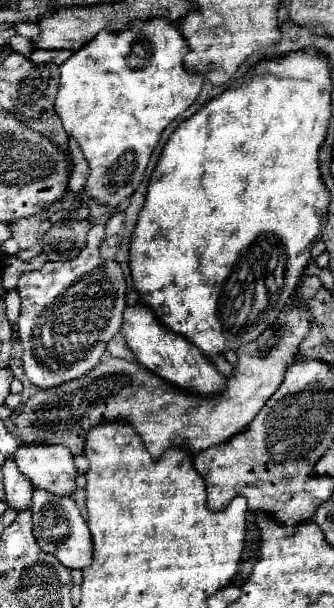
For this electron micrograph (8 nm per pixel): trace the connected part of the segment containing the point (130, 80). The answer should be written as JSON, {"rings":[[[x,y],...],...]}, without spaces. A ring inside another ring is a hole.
{"rings":[[[151,18],[133,20],[133,24],[125,26],[121,32],[99,32],[89,44],[85,44],[85,48],[79,48],[61,64],[55,112],[59,114],[67,134],[79,140],[89,162],[91,174],[85,184],[87,196],[93,196],[101,204],[119,206],[137,190],[161,132],[173,118],[183,114],[195,102],[205,82],[201,72],[189,72],[185,68],[183,60],[187,52],[189,44],[173,22]]]}

